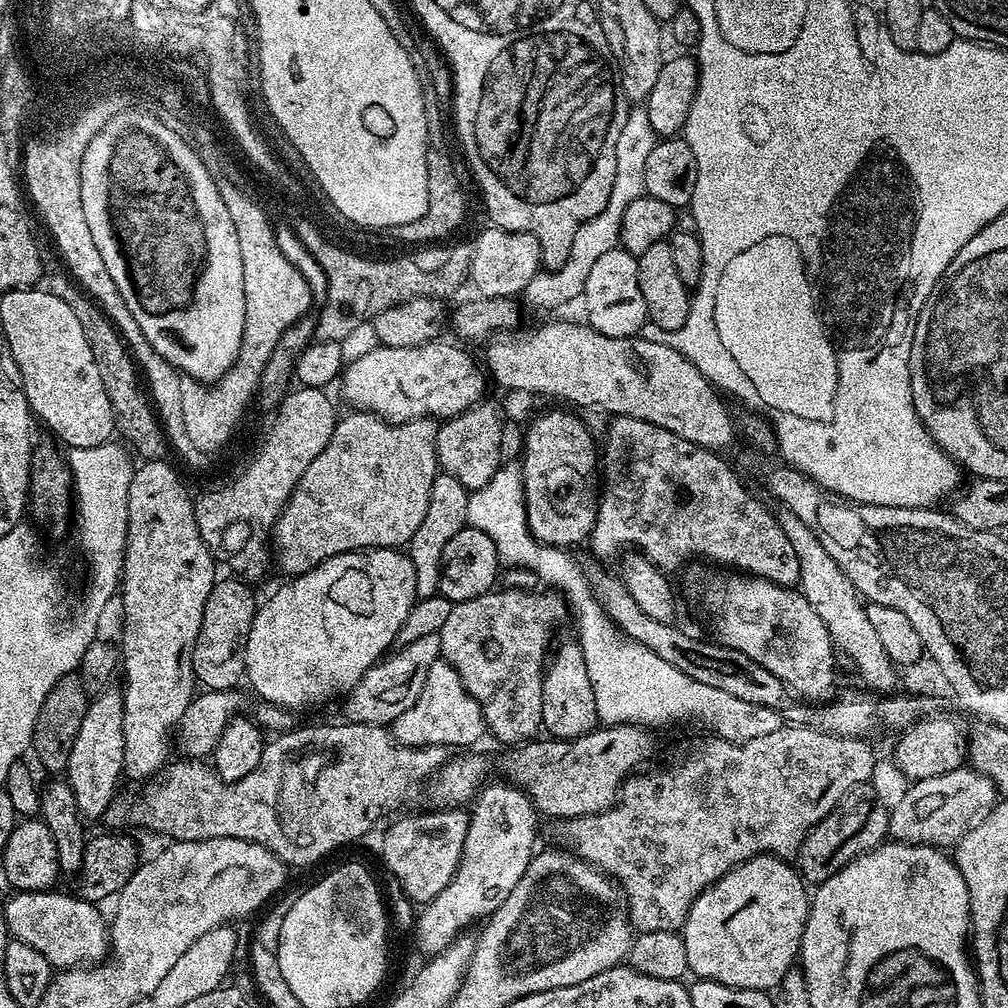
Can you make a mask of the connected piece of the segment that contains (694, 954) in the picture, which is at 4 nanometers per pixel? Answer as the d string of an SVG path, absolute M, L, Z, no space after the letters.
M755 856L730 869L693 902L682 929L686 962L693 977L759 992L779 989L782 978L797 963L810 903L804 877L788 864L778 856Z

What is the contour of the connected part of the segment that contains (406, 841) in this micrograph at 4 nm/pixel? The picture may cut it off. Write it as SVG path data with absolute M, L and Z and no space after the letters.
M463 807L459 808L442 808L439 810L427 810L428 812L416 812L413 816L400 816L388 829L384 832L384 841L380 844L380 856L384 859L386 867L392 871L394 879L400 883L400 888L412 900L417 900L417 905L423 906L429 904L438 894L442 894L442 890L446 890L446 886L450 886L450 882L454 878L454 874L458 870L458 862L462 858L462 846L466 846L466 830L468 829L469 813Z

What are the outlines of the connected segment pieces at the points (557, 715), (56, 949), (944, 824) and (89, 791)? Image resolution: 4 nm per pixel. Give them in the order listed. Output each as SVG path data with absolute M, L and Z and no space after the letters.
M579 643L564 644L551 653L542 682L542 728L551 739L577 740L598 726L598 705L594 702L594 686L586 674L586 658Z
M13 891L2 913L9 937L26 942L26 946L34 946L34 950L38 950L38 954L42 954L42 958L56 970L101 963L110 952L110 928L106 916L96 909L99 907L93 901L56 891Z
M971 766L918 780L907 787L900 801L891 805L888 814L889 837L901 844L928 844L941 850L955 846L977 817L987 812L998 800L997 790L990 778Z
M109 690L89 699L86 718L82 718L82 726L78 726L78 734L70 750L66 779L70 790L74 792L74 802L85 821L99 821L118 795L116 787L124 776L123 713L123 695L119 691Z

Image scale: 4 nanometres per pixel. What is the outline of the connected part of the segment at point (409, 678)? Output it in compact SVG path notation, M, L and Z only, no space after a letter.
M432 631L425 636L414 637L405 648L399 648L385 655L373 668L366 670L366 674L362 674L362 678L352 687L351 692L347 693L343 701L343 719L347 723L390 726L394 718L398 718L398 714L414 706L418 694L422 694L422 686L426 686L426 674L430 674L430 666L434 666L434 662L441 659L440 638Z

